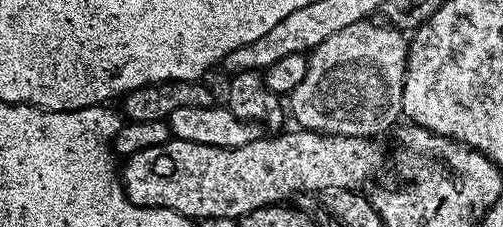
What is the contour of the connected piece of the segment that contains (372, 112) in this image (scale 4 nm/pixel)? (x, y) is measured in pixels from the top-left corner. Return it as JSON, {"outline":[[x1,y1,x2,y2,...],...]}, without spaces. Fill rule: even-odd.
{"outline":[[363,21,332,33,315,51,309,52,306,64,308,73,304,81,288,97,290,111,299,128,315,131,321,135,365,135,378,137,397,119,403,118,402,86,406,80,406,59,410,56,408,39,397,27,391,27,382,21]]}

